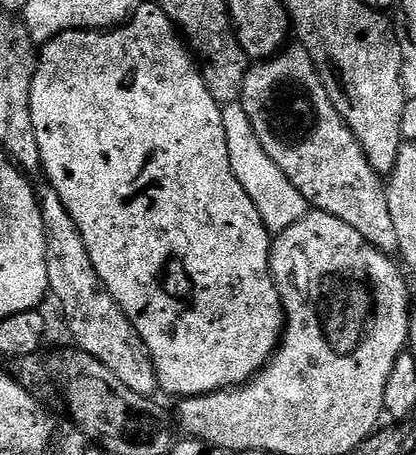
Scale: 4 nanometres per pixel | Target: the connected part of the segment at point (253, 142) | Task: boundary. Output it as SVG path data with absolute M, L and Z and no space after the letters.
M240 102L229 103L223 107L223 124L225 125L225 141L229 145L229 165L233 165L233 173L237 181L249 193L251 200L257 205L257 213L265 221L267 230L278 233L289 229L293 224L308 214L309 204L304 198L299 198L297 189L289 178L281 171L273 159L265 153L257 134L250 124L250 117L245 113Z

